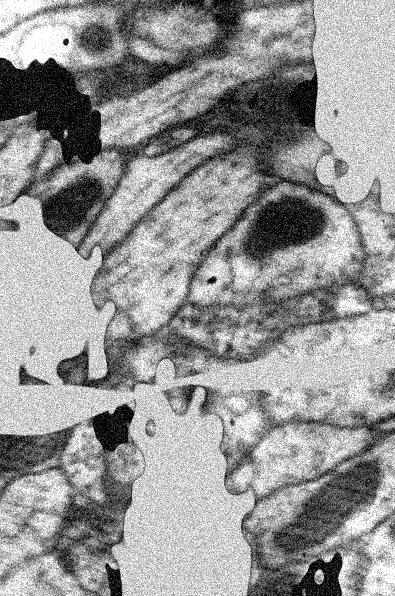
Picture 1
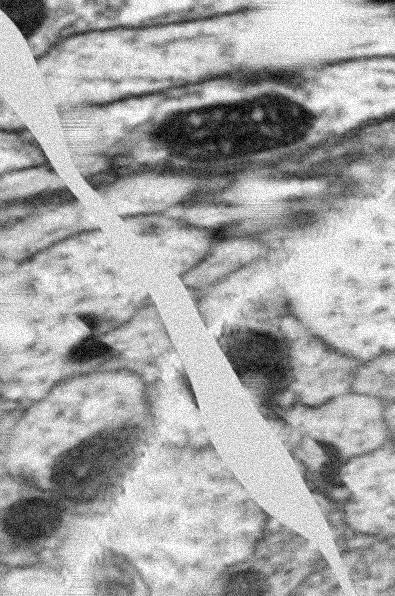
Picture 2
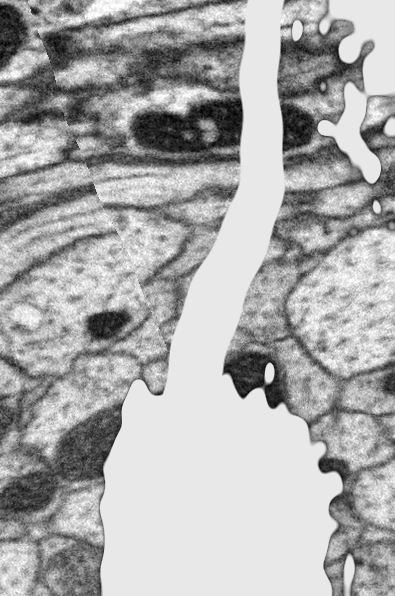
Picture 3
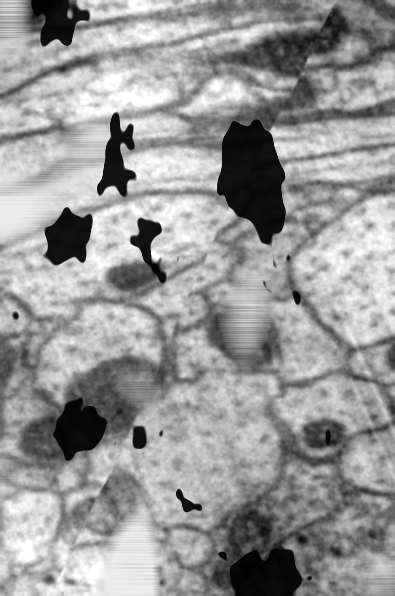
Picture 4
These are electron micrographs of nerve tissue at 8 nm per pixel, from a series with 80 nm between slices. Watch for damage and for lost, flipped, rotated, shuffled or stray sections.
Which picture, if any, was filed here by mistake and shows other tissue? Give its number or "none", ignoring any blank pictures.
1

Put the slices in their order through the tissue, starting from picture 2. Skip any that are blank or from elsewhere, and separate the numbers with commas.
2, 3, 4

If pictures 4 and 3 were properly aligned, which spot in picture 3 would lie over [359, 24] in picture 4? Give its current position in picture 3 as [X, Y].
[331, 54]

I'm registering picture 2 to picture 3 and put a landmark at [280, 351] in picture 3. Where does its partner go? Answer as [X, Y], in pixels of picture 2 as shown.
[282, 325]

